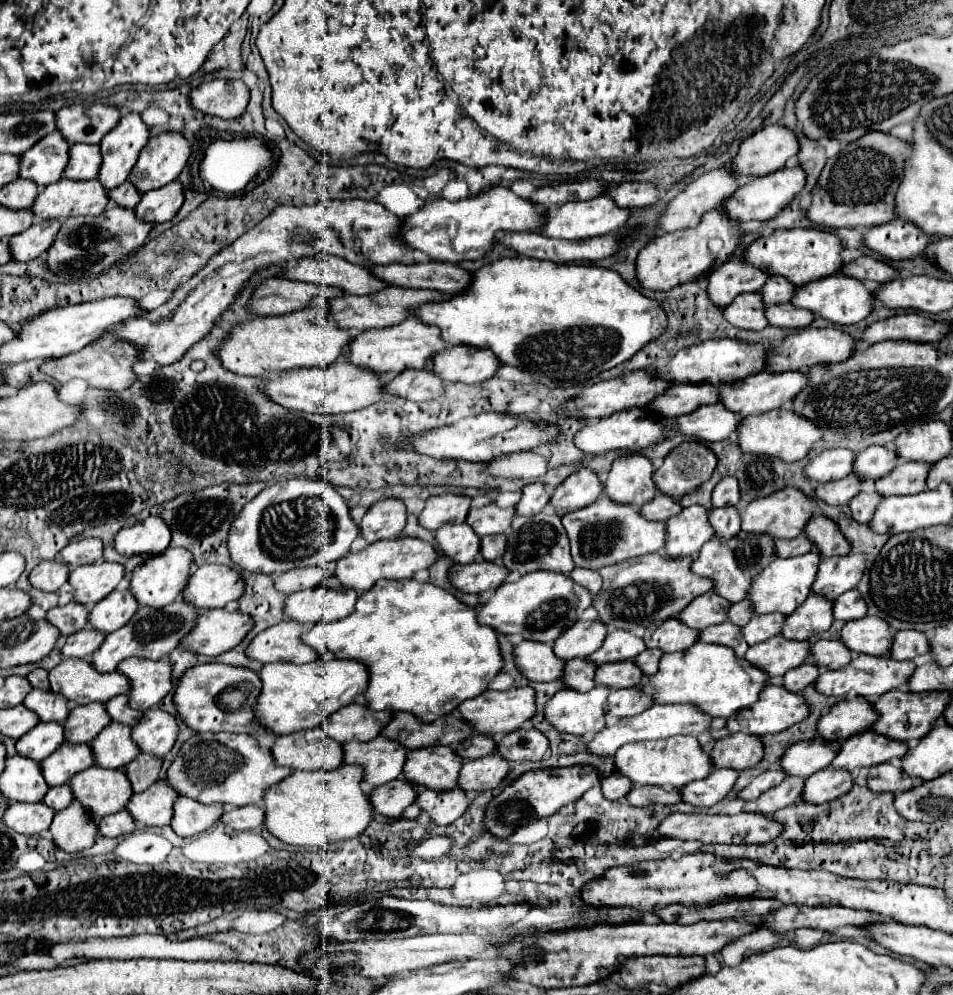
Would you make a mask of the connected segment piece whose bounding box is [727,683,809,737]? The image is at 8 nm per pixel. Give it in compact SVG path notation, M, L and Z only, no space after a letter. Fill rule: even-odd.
M767 683L753 707L743 709L727 719L727 729L731 733L763 737L789 729L791 725L803 721L807 713L807 701L803 701L801 695Z

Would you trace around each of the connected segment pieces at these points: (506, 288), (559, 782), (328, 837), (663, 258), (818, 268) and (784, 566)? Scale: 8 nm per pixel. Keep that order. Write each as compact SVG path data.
M503 257L471 273L471 285L445 301L431 301L411 309L411 315L441 331L447 345L471 345L491 349L505 365L523 367L527 375L543 385L581 387L599 373L631 359L645 343L659 337L667 317L659 301L629 287L619 273L597 265L557 265L527 257Z
M571 765L571 767L555 767L555 769L535 769L521 775L509 787L505 787L489 805L485 825L499 839L507 839L517 827L533 821L535 817L549 817L557 813L561 807L575 803L583 797L585 791L601 783L601 775L593 765Z
M341 765L333 771L293 771L281 783L265 791L265 827L285 843L299 847L325 847L327 843L361 835L375 817L369 795L363 791L363 769L359 765Z
M709 211L701 217L697 227L679 229L651 239L635 259L637 281L643 289L651 291L669 291L679 283L699 281L735 251L737 241L737 223L729 221L721 211Z
M777 229L765 237L755 239L743 251L743 259L749 265L759 265L759 269L767 269L771 275L787 277L793 285L805 285L819 277L833 275L841 269L843 261L839 251L843 249L837 235L819 231L819 229Z
M811 551L805 555L797 555L797 557L775 557L775 561L771 565L767 565L767 569L763 569L763 573L759 573L753 579L753 587L749 591L749 599L755 607L755 613L785 613L791 615L809 595L811 595L811 585L815 583L815 573L819 569L819 553Z

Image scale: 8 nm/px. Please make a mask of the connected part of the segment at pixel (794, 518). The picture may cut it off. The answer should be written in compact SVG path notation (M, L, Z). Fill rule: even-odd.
M779 489L779 493L755 499L747 507L739 509L741 529L749 533L769 533L777 539L793 539L803 533L803 525L807 525L807 521L815 515L815 505L815 499L799 493L799 489Z

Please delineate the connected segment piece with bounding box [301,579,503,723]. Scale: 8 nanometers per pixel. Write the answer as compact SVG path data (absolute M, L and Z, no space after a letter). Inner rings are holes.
M377 581L377 585L357 599L353 615L333 623L315 623L301 639L315 647L321 659L341 657L363 661L369 669L369 687L365 693L369 707L375 711L409 711L425 723L453 713L465 699L487 691L489 681L503 669L497 633L479 625L477 611L473 607L461 603L455 595L429 581Z

